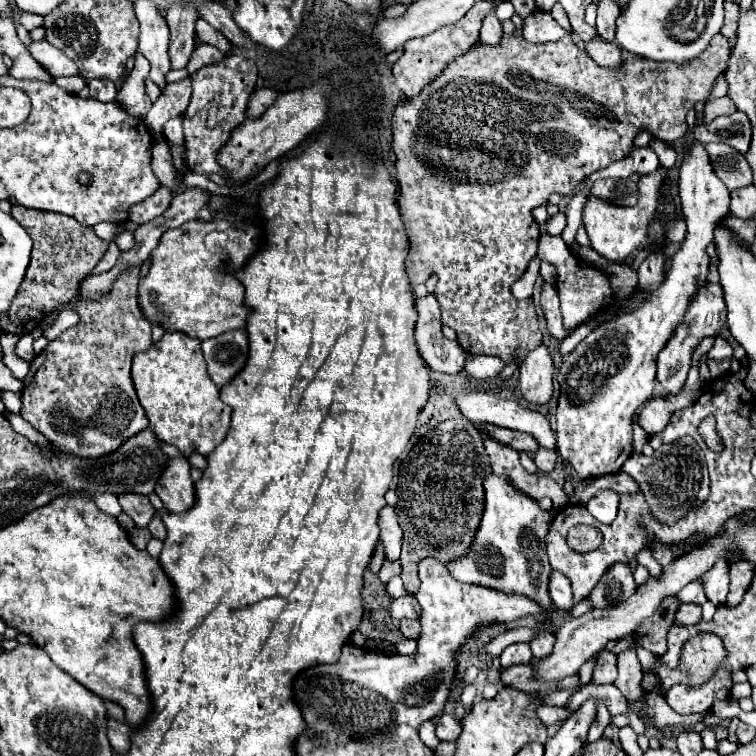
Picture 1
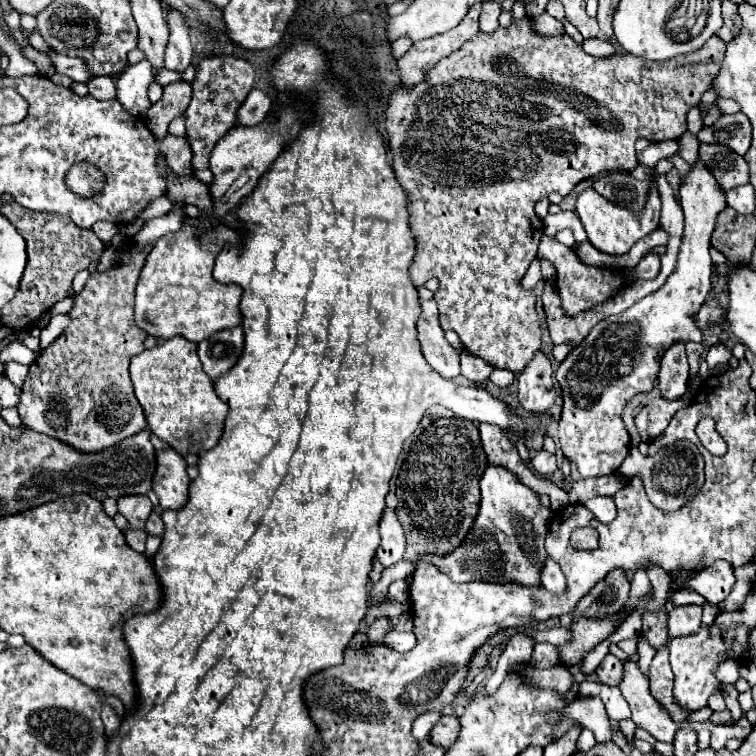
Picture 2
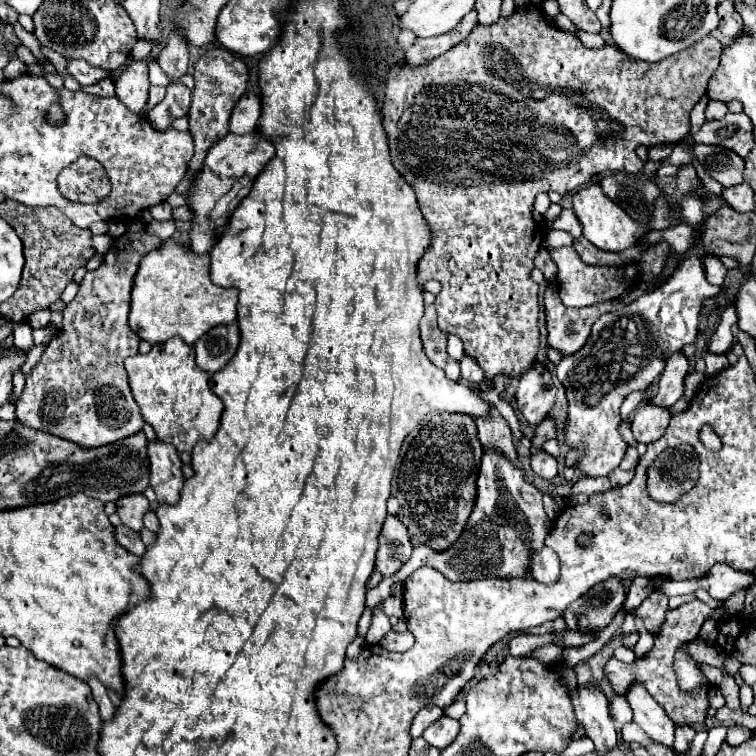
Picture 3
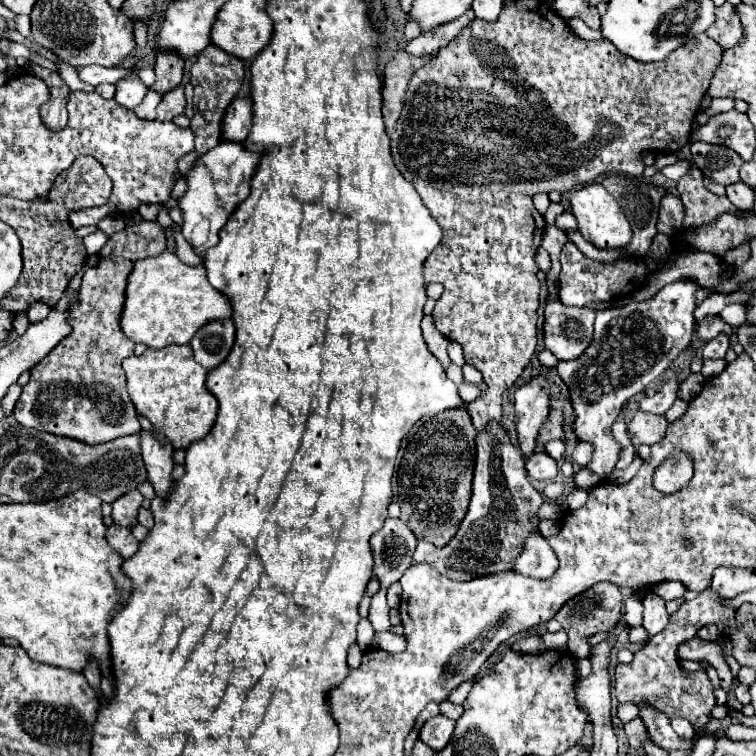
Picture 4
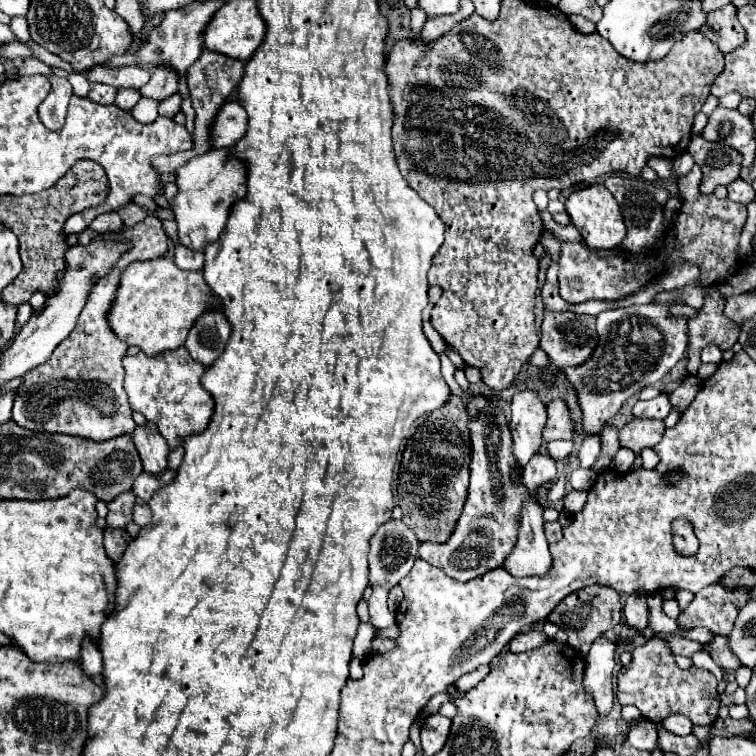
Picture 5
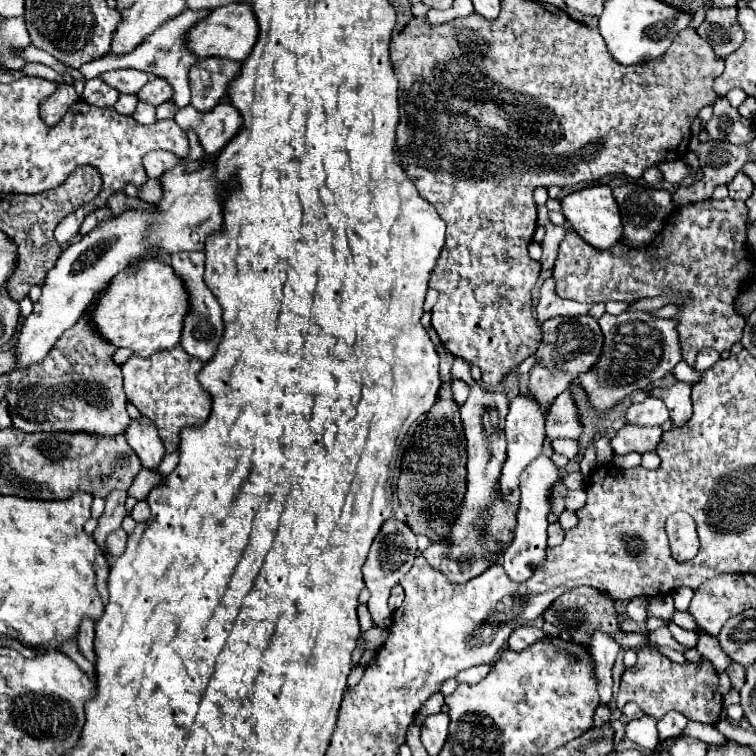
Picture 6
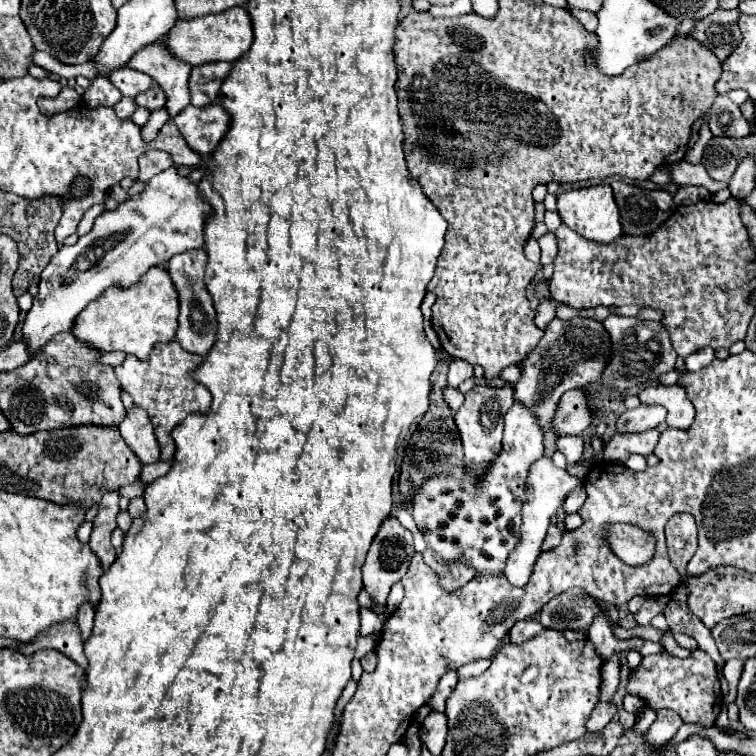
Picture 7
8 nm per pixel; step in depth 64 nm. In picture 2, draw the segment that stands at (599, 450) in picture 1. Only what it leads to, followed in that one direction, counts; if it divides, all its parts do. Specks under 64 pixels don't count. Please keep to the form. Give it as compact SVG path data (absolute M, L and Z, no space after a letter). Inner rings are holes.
M696 160L696 164L690 166L690 170L682 176L680 182L680 206L684 210L686 228L676 260L674 272L668 276L664 286L660 286L656 292L644 296L640 302L636 302L632 308L624 310L622 314L608 316L600 320L588 336L566 356L566 360L560 364L556 372L556 380L562 386L562 414L558 422L558 438L562 454L576 466L582 478L594 478L594 476L606 476L614 474L622 460L630 452L630 434L626 430L626 424L622 420L622 412L628 404L628 400L636 394L650 394L656 384L656 374L660 366L660 356L666 348L672 346L672 342L700 342L702 332L696 328L692 316L698 312L702 302L708 298L712 290L712 260L708 254L710 238L716 228L716 218L722 210L726 210L726 190L716 184L716 178L708 168L704 166L704 160Z

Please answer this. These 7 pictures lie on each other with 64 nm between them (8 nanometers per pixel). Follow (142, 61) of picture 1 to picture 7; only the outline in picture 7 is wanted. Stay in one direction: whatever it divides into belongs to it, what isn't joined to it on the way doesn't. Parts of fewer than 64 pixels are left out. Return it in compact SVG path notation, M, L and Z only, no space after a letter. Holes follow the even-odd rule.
M122 98L116 106L114 106L114 112L118 118L130 118L136 110L136 102L134 100L128 100L128 98Z

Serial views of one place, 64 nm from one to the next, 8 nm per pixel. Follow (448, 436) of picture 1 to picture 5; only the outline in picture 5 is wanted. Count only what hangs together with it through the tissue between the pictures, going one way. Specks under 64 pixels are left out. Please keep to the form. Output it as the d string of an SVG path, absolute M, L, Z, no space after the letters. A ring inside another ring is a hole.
M452 396L440 410L432 412L408 436L396 488L396 504L402 508L402 522L414 530L420 542L444 544L454 532L456 520L468 496L468 464L472 462L472 446L468 440L466 404Z

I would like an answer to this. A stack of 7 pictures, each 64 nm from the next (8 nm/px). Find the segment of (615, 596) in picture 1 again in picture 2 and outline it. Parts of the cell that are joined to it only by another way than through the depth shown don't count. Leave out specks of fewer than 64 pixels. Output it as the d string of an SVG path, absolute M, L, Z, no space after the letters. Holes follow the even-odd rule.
M616 568L616 572L610 572L584 600L578 602L578 606L572 610L572 620L580 616L604 616L618 612L626 602L630 594L630 580Z

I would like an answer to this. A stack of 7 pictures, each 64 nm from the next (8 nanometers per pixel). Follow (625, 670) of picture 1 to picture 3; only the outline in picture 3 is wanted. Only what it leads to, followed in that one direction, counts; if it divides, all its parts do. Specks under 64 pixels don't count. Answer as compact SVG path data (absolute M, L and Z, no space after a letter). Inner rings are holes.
M632 682L632 688L626 692L626 700L634 712L634 720L654 742L672 746L674 730L672 720L664 712L664 708L652 700L648 690L640 682Z

